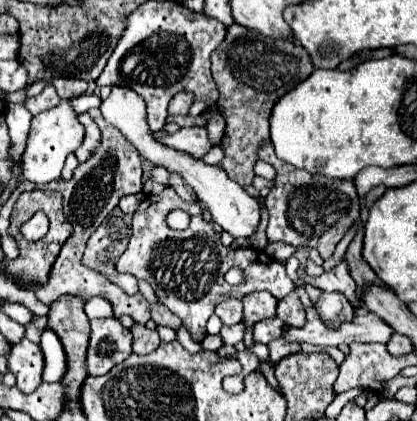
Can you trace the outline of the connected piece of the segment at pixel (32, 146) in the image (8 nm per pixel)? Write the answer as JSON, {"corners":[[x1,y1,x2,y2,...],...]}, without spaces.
{"corners":[[60,101,60,105,42,111,40,115,36,115,32,119,30,131,28,131,28,141,26,141,26,149,22,155,22,177,44,185,50,181,60,179,60,171,64,167,64,161,70,153,74,153,74,149,80,145,84,137,84,127,78,123,76,113,70,107,70,101]]}

